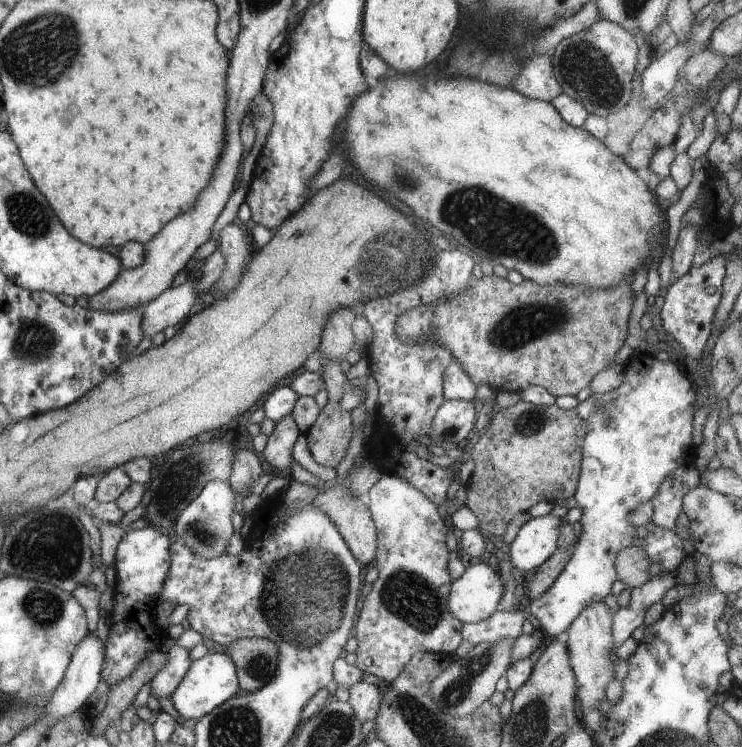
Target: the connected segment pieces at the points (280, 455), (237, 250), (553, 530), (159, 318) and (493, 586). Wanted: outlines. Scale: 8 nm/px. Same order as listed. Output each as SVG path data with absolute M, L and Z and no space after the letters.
M287 414L283 420L276 422L262 450L264 460L280 470L291 468L291 450L299 434L292 414Z
M235 220L225 224L219 230L217 246L223 249L225 268L221 270L220 276L213 284L215 287L213 302L227 296L233 290L233 284L237 284L239 276L243 274L246 260L251 255L251 242L246 226Z
M574 506L561 518L551 514L531 517L519 528L503 553L510 564L522 574L531 568L537 568L555 552L559 538L559 521L562 519L565 524L572 526L579 521L580 516L581 509Z
M192 273L183 284L171 286L144 304L141 309L141 332L149 338L166 326L178 326L200 306L200 296L193 288Z
M466 561L463 574L451 581L449 612L462 623L476 623L491 616L503 594L503 583L494 565Z

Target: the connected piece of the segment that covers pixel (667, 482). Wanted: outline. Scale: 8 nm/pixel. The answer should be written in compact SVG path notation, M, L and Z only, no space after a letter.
M692 463L677 466L671 472L667 472L655 496L648 500L653 504L650 520L653 526L673 531L675 520L682 512L682 496L693 486L697 486L699 481L700 473Z

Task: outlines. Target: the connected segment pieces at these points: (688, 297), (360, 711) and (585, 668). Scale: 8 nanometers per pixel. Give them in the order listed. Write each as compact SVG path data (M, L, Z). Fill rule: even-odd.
M717 254L701 266L689 267L683 276L668 286L659 314L658 327L662 333L673 336L673 340L681 346L685 358L700 358L701 349L709 338L710 322L722 295L721 283L725 271L725 254Z
M357 680L348 688L348 700L346 701L355 716L355 720L359 718L359 722L367 722L376 717L380 705L379 691L377 685Z
M603 602L587 604L577 618L566 628L564 641L569 654L569 664L575 675L575 697L580 702L581 712L594 710L599 701L605 698L605 686L613 679L613 661L609 658L609 650L613 646L611 638L612 614Z

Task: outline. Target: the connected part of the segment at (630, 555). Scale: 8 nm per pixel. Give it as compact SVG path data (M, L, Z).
M633 545L622 548L617 552L614 560L617 580L629 588L637 588L652 577L648 572L650 564L642 547Z

